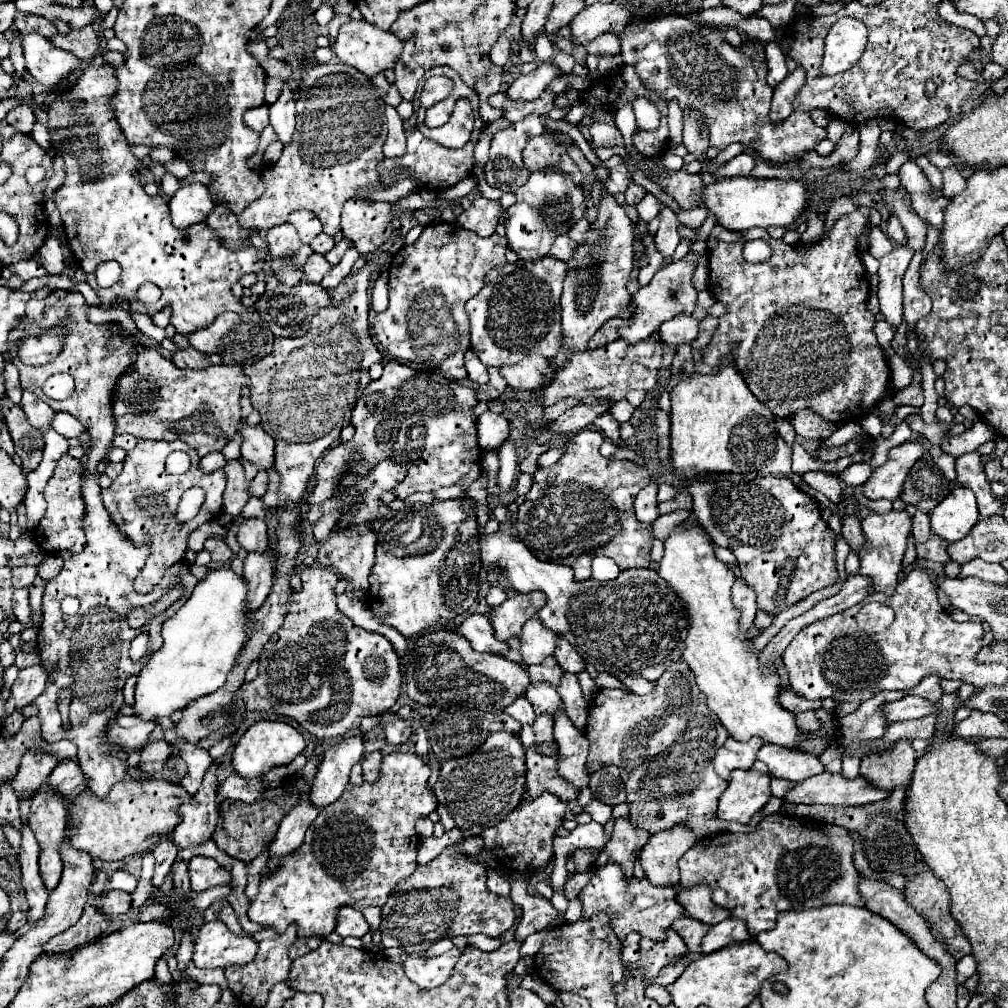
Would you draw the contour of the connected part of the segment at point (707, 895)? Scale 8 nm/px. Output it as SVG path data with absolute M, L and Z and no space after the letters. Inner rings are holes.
M677 884L679 890L679 902L681 906L687 910L687 914L699 922L705 922L709 926L719 924L723 920L727 920L731 916L731 912L717 904L713 904L711 900L711 892L707 886L695 886L695 888L683 888L681 884Z

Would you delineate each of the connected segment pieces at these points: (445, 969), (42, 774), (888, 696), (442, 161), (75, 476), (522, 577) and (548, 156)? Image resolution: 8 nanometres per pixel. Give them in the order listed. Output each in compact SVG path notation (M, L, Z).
M453 948L443 956L429 958L429 960L409 956L405 960L405 974L421 988L437 988L449 978L457 958L459 958L459 948Z
M25 752L25 756L21 758L19 772L11 782L17 798L25 800L25 798L31 798L37 790L41 790L41 786L45 784L47 776L55 766L57 766L57 760L53 760L53 756L49 754Z
M883 690L877 696L873 696L867 702L863 702L853 714L847 714L847 716L843 716L839 720L839 742L845 746L845 754L843 754L843 772L845 772L845 776L857 776L859 774L859 764L861 764L861 758L863 758L859 746L863 746L869 740L877 740L877 738L883 736L885 720L881 718L881 708L887 702L899 700L903 696L905 696L905 692L901 692L901 690Z
M477 100L477 108L473 106L473 110L475 110L475 130L473 130L471 140L467 142L467 146L465 146L465 148L457 148L457 150L447 148L447 146L441 146L441 144L437 144L437 142L425 138L425 136L419 132L417 124L415 124L415 118L411 118L409 122L405 122L407 154L401 156L401 158L385 158L385 160L381 162L381 168L379 168L379 172L381 172L381 182L387 184L387 186L393 186L393 184L397 184L397 182L401 180L401 176L397 176L395 170L405 170L405 174L407 174L409 178L419 180L421 186L425 186L425 188L429 188L429 190L433 190L433 192L441 192L441 190L445 190L445 188L457 184L459 180L471 176L471 174L473 174L473 166L475 166L473 148L475 148L475 144L477 144L477 140L479 140L479 132L481 132L481 126L483 126L481 116L477 114L477 110L479 110L479 100Z
M63 456L55 468L55 474L45 486L45 500L47 500L47 512L41 518L37 530L33 532L35 542L45 550L45 552L81 552L85 548L85 532L83 532L83 516L85 516L85 502L81 498L81 476L83 468L81 462Z
M483 530L481 558L483 568L499 566L509 586L517 592L545 592L549 602L541 608L539 620L555 634L567 638L597 672L607 672L619 680L627 676L659 680L673 662L681 660L681 642L689 628L685 604L655 570L627 568L615 580L577 582L571 568L537 560L523 542L505 532L487 536Z
M545 130L541 136L535 136L533 140L529 140L529 144L523 152L523 162L531 172L537 172L543 168L559 168L559 170L567 172L575 184L583 182L583 174L579 172L577 164L569 158L565 146L557 146L551 140L549 130Z

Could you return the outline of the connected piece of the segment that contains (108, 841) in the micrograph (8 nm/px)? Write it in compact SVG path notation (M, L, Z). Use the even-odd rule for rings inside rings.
M157 778L151 782L121 780L111 788L105 800L97 800L93 792L85 790L69 806L69 816L77 820L73 848L85 850L93 858L107 862L143 854L151 850L163 836L175 830L175 826L181 822L179 806L185 802L193 802L193 796L189 796L181 784L171 784Z

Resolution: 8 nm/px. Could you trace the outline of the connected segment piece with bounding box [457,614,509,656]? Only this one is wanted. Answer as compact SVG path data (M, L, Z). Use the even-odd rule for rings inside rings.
M473 614L469 616L459 628L457 632L461 636L465 636L471 644L473 644L473 650L477 652L495 652L495 654L501 654L505 656L507 650L509 650L509 644L507 642L499 642L493 634L493 626L489 622L487 616L483 614Z

